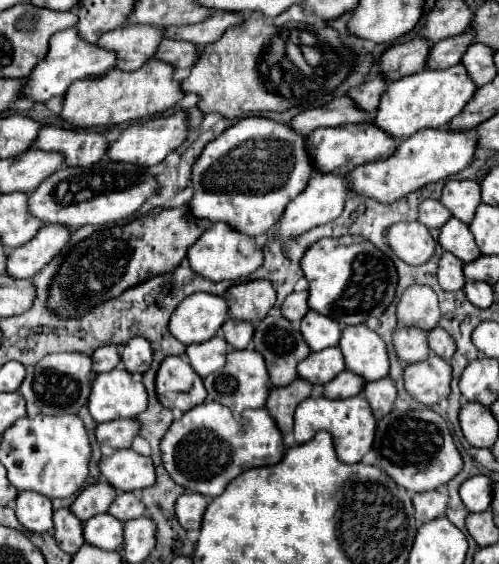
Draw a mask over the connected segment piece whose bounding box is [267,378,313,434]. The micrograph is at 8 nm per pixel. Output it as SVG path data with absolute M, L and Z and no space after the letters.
M297 378L295 382L283 388L271 388L269 398L267 398L267 410L277 420L279 430L283 434L293 430L295 408L299 406L299 402L311 396L311 390L313 390L313 384L303 378Z

